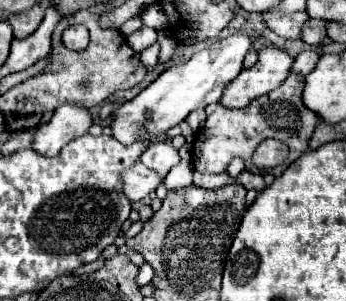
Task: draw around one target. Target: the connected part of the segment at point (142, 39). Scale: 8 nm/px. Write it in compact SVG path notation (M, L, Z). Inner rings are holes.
M141 26L137 32L133 32L131 36L127 36L127 44L135 50L135 52L143 52L145 48L153 46L157 42L157 30Z

